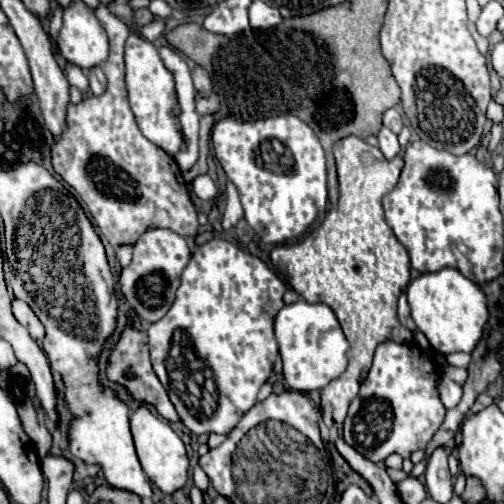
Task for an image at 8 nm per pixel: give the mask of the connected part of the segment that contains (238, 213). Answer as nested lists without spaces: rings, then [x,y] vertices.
[[[227,182],[225,198],[227,198],[227,206],[225,206],[225,214],[223,214],[223,228],[227,230],[243,218],[243,208],[241,208],[241,202],[239,202],[237,188],[231,182]]]

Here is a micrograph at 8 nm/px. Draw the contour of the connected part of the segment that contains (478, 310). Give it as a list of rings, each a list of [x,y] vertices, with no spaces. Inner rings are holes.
[[[441,268],[411,280],[405,292],[417,328],[427,336],[437,352],[471,352],[475,348],[489,318],[485,294],[477,284],[473,284],[455,268]]]

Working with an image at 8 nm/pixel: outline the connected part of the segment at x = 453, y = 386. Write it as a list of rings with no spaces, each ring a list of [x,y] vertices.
[[[447,376],[439,378],[439,392],[441,392],[441,400],[445,408],[453,408],[461,400],[461,386]]]

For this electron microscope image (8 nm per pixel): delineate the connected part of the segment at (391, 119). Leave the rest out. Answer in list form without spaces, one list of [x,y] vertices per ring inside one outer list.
[[[389,108],[389,110],[383,114],[383,124],[385,124],[389,130],[393,130],[395,134],[399,134],[401,128],[403,128],[403,124],[401,124],[401,114],[399,114],[395,108]]]

